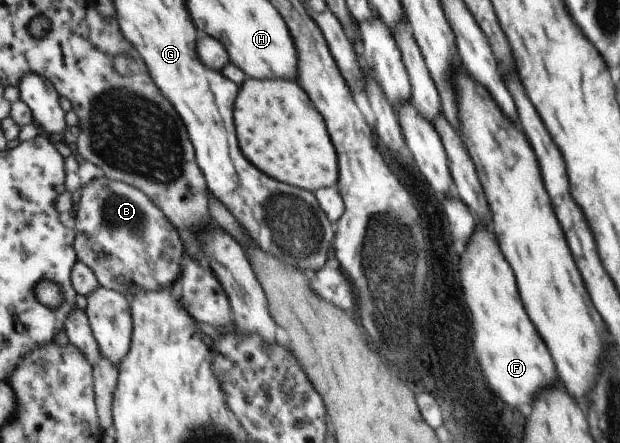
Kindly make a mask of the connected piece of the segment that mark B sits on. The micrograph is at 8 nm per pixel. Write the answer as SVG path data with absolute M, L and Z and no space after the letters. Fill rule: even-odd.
M104 176L83 188L76 210L78 261L87 264L103 287L124 294L155 293L180 276L184 242L157 203L138 187Z

